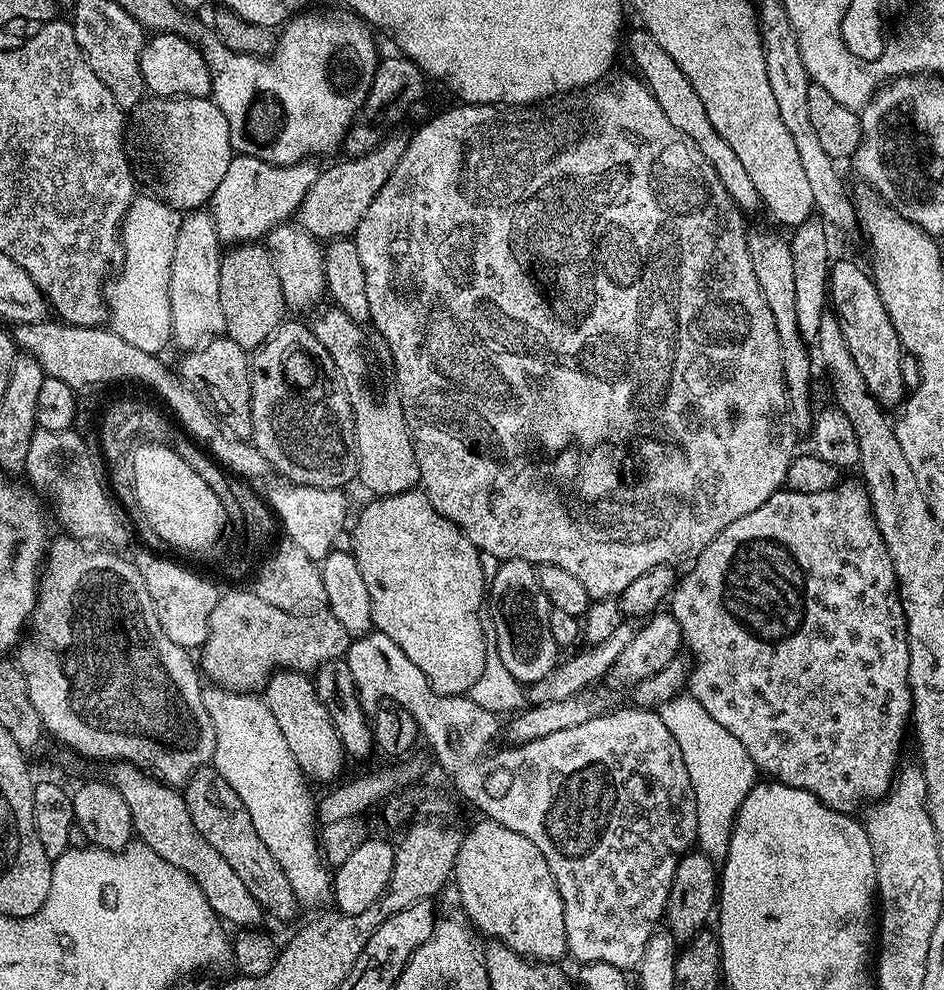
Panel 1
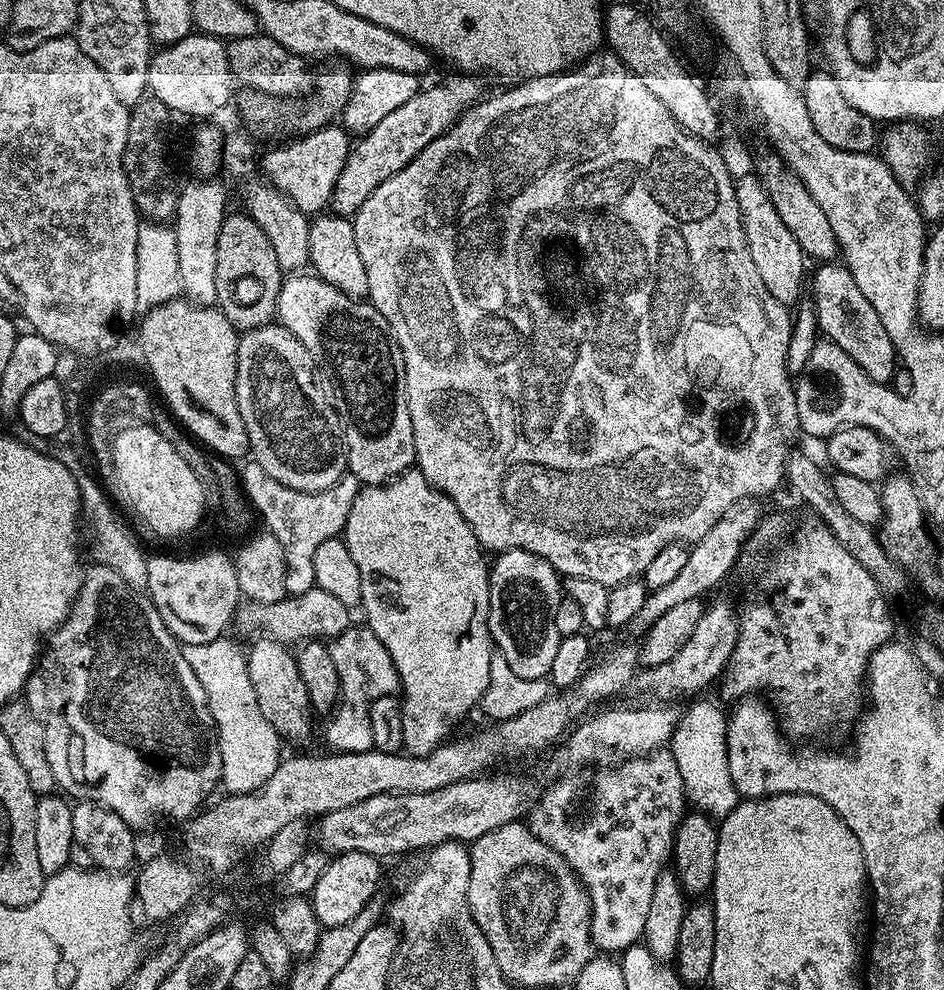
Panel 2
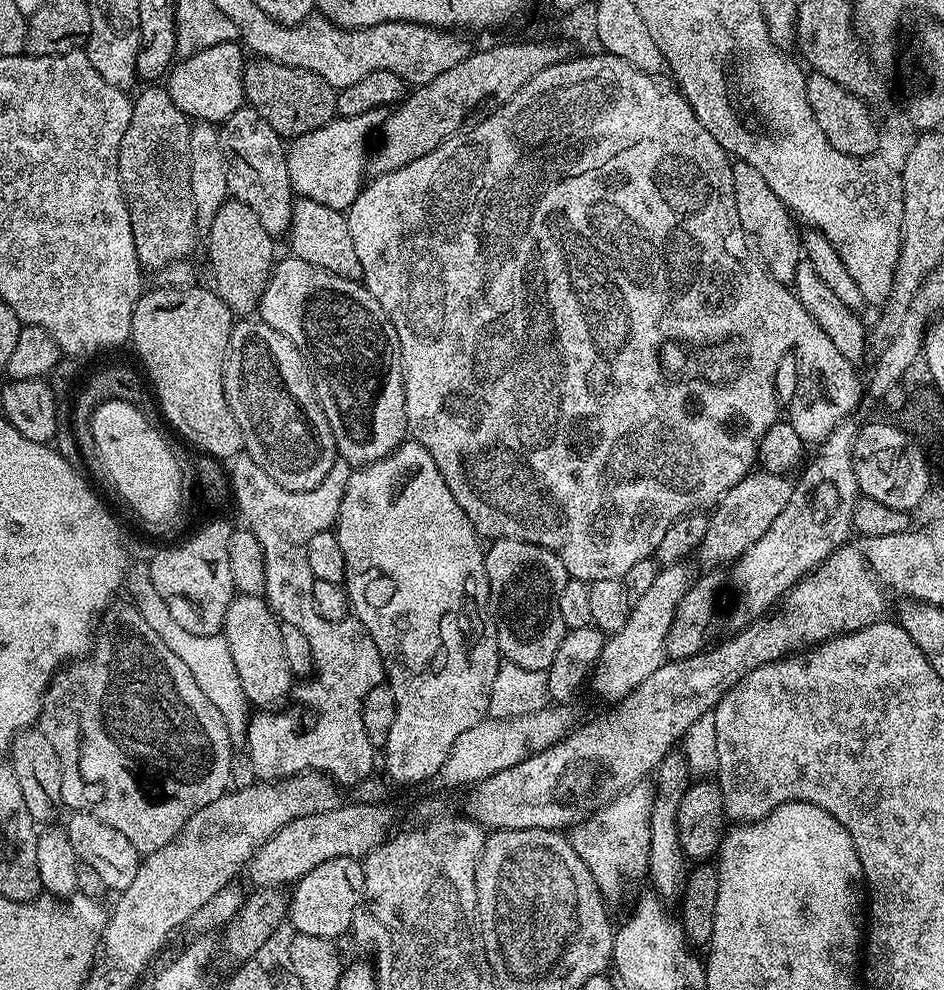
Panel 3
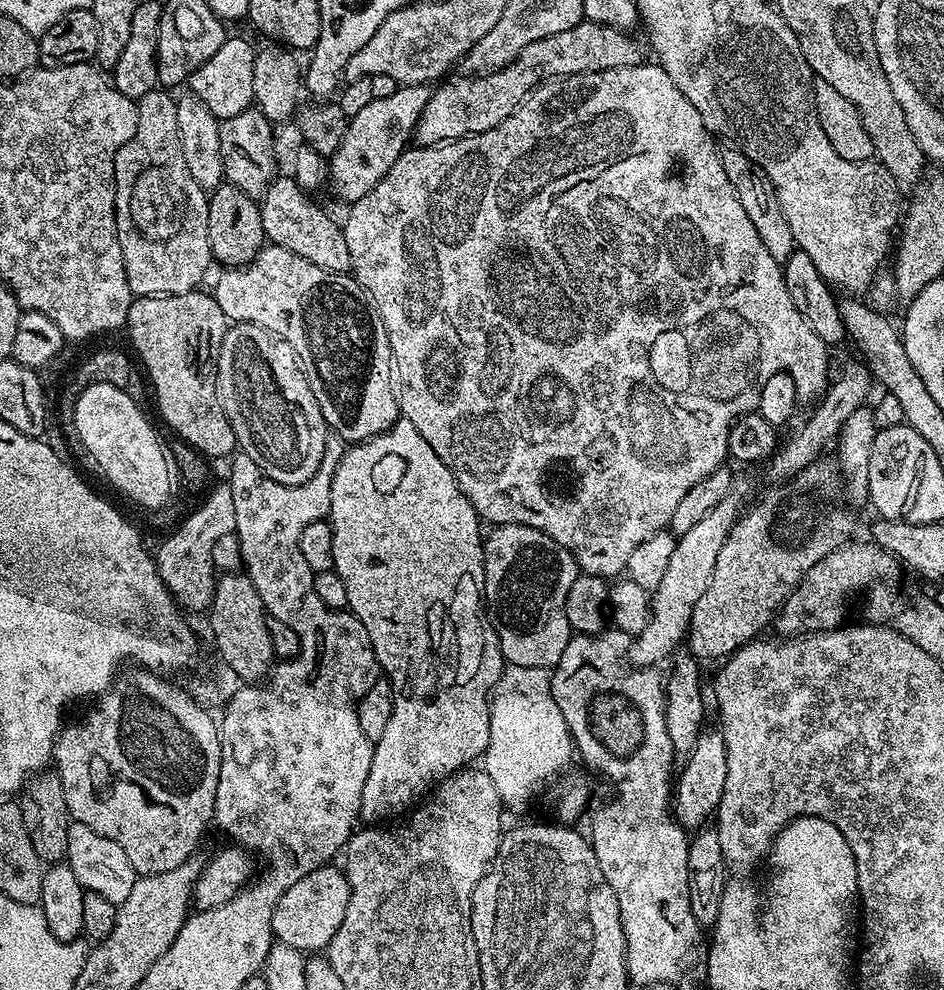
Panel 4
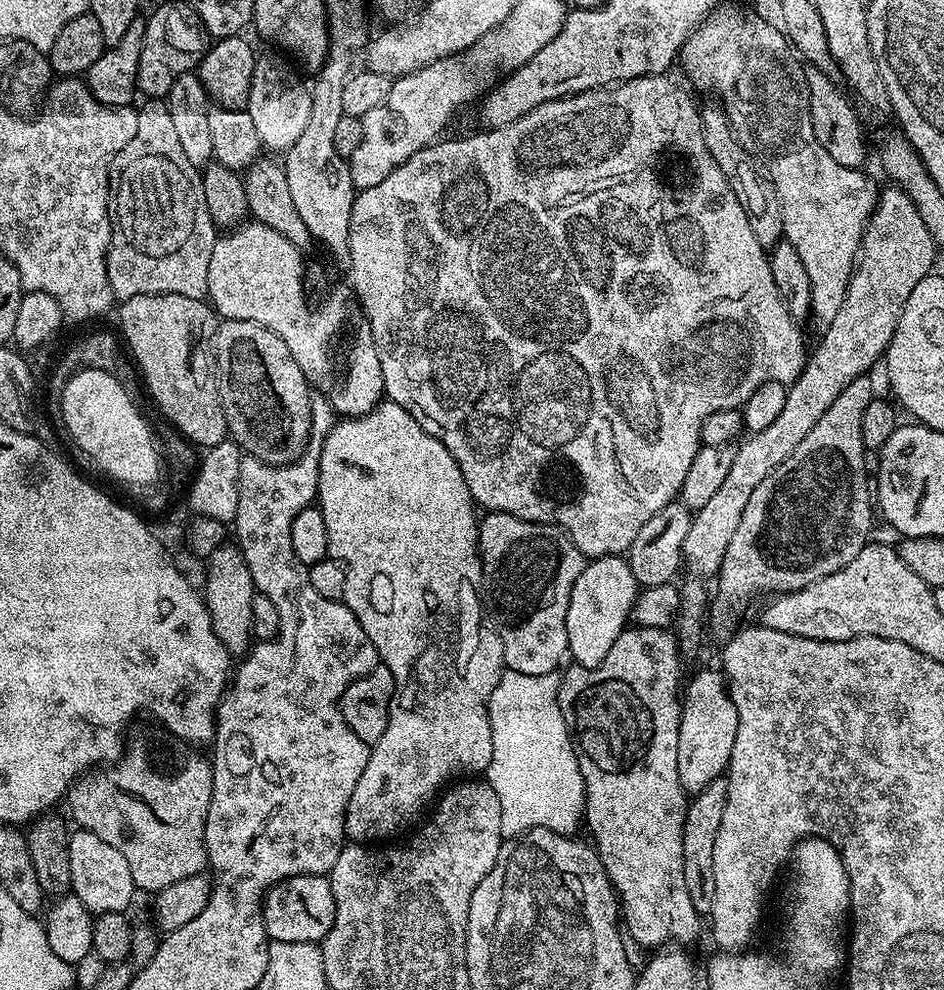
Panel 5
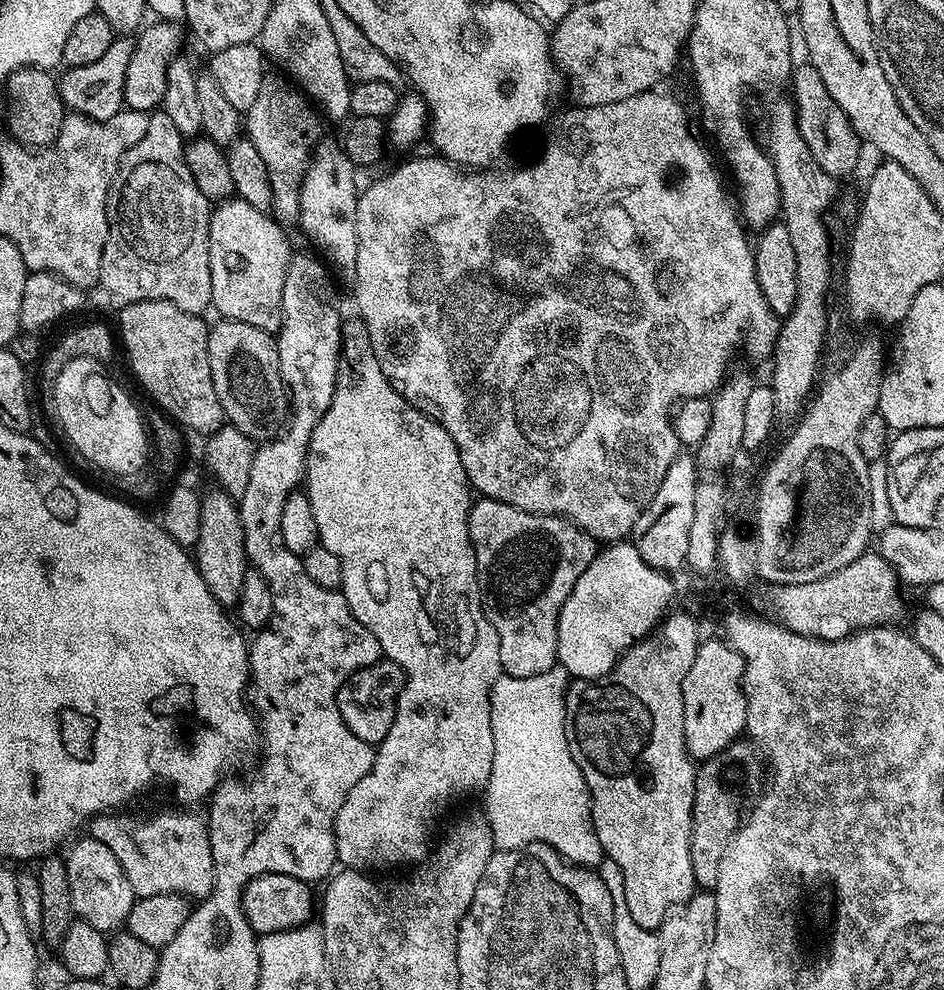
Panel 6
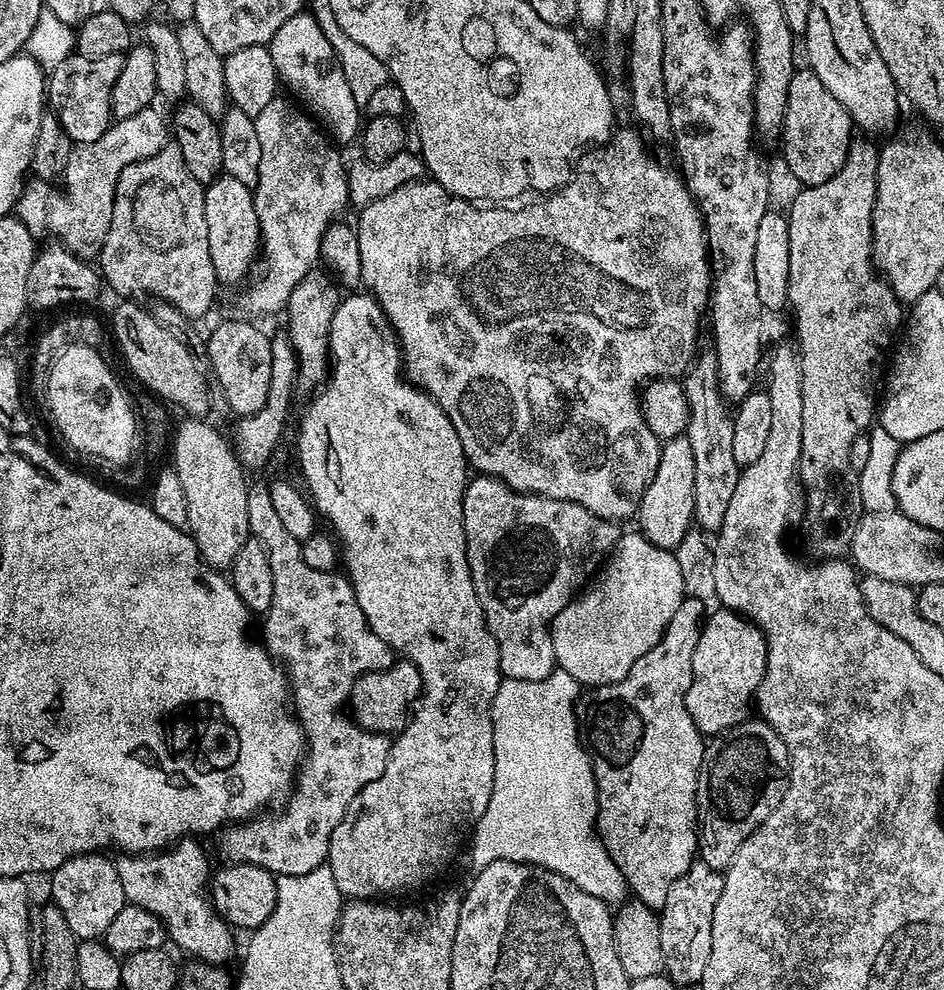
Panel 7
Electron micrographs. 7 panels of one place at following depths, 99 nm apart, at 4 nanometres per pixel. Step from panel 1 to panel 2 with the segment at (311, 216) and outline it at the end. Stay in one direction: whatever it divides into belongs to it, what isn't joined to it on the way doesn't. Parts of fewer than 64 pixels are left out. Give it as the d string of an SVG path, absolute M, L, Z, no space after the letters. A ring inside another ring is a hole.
M472 74L452 75L456 76L446 77L433 88L421 87L410 102L402 102L398 110L390 110L390 114L386 114L386 118L382 118L374 130L351 145L346 166L342 166L342 174L338 174L336 189L332 192L330 208L335 215L355 216L362 202L366 202L366 198L370 198L370 194L374 194L374 190L386 182L386 178L398 174L398 170L418 158L418 154L422 154L422 150L426 150L426 146L430 146L430 142L434 142L434 138L445 132L459 116L480 103L485 95L483 86L479 84L481 81Z

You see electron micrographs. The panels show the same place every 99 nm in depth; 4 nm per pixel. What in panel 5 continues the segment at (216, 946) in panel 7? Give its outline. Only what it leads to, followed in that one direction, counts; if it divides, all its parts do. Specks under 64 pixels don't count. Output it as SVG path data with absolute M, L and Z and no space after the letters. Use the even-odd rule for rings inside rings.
M140 732L133 740L131 737L123 757L115 761L114 766L107 770L92 770L79 777L69 787L66 797L66 805L76 819L75 827L98 834L102 842L110 842L110 846L114 846L114 850L126 858L133 885L139 891L141 888L149 894L160 892L182 878L204 872L208 862L204 849L204 827L212 797L212 766L209 757L205 753L203 756L200 753L203 751L185 744L183 740L173 739L172 744L168 744L169 737L164 736L147 736Z

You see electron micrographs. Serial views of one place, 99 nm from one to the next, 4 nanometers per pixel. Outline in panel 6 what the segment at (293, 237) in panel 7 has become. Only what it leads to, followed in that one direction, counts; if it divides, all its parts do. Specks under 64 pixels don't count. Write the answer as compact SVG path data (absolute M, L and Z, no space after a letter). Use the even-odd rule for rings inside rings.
M265 75L258 98L254 98L254 106L250 106L246 114L246 139L258 150L262 162L266 162L275 215L281 221L295 221L300 215L300 184L308 172L313 151L322 139L321 117L299 87L293 86L283 75L275 75Z

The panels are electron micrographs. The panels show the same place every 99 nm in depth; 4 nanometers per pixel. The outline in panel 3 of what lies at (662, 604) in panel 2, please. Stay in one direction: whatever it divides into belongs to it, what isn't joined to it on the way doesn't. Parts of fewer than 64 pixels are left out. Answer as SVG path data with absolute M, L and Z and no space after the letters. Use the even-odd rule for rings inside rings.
M758 470L748 473L730 490L724 492L713 507L714 512L711 511L709 515L706 535L696 551L701 564L708 567L705 569L714 570L716 566L737 560L746 548L759 540L788 504L793 485L787 475Z

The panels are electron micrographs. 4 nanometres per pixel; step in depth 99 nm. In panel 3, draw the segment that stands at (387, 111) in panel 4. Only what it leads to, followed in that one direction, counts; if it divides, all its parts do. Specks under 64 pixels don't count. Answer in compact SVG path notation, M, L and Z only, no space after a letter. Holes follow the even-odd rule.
M375 108L366 110L366 114L340 116L310 134L295 137L287 149L293 193L305 200L322 202L322 206L330 206L330 210L344 212L349 208L366 183L370 145L384 127L385 119L385 109Z

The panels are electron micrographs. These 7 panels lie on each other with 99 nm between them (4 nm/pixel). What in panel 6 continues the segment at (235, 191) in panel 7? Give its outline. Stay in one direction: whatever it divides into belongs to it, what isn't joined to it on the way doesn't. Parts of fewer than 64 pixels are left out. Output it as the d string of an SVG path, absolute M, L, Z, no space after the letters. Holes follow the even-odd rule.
M239 198L219 201L212 208L208 235L211 307L217 308L225 320L246 322L246 326L258 326L263 332L276 334L280 331L280 295L290 247L281 225L268 214Z

